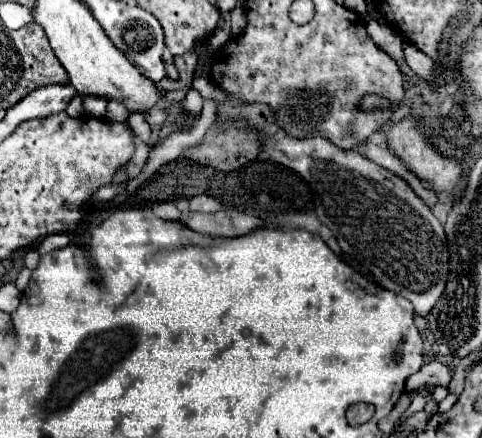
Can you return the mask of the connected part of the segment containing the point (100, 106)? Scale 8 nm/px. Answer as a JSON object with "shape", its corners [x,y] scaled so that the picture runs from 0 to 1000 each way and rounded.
{"shape":[[[195,217],[174,221],[174,258],[180,263],[203,263],[203,267],[218,267],[220,226],[216,226],[216,221],[199,221]]]}

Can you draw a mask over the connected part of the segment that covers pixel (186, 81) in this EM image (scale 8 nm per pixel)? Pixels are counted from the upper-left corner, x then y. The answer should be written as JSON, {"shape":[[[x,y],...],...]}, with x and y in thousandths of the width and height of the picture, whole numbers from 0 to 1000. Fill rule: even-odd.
{"shape":[[[390,116],[378,130],[361,130],[361,148],[369,158],[369,180],[328,189],[328,199],[340,199],[340,203],[390,203],[398,194],[398,171],[402,171],[402,158],[407,158],[409,135],[411,126],[402,116]]]}

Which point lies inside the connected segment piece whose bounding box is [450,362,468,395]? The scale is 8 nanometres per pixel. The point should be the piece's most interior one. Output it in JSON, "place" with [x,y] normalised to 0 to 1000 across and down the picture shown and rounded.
{"place":[948,877]}

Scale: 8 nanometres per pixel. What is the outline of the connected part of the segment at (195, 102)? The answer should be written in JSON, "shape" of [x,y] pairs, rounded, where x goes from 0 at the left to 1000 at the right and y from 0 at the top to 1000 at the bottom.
{"shape":[[[394,203],[386,212],[386,226],[382,226],[382,253],[390,263],[411,263],[419,253],[419,217],[407,208],[407,203]]]}

